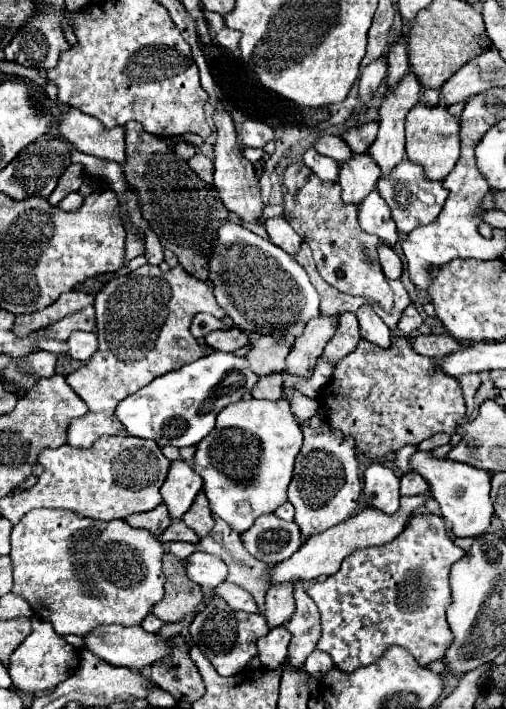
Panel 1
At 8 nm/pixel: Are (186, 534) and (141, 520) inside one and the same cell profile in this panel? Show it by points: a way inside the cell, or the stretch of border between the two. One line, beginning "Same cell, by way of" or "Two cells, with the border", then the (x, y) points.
Two cells, with the border (158, 538), (172, 524), (173, 520)

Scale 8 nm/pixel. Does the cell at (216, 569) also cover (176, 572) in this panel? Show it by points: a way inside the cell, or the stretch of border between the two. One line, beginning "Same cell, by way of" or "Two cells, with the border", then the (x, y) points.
Two cells, with the border (187, 559), (186, 573), (188, 574), (188, 577), (194, 583), (197, 583), (198, 585), (200, 585), (200, 587), (203, 587), (206, 593)

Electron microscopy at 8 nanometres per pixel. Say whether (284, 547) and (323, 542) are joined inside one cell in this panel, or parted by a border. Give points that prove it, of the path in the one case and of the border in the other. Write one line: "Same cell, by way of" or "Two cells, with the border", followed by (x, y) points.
Two cells, with the border (271, 566), (275, 565), (276, 563), (279, 563), (280, 561), (284, 561), (284, 559), (288, 559), (288, 557), (291, 557), (303, 545), (304, 541)

